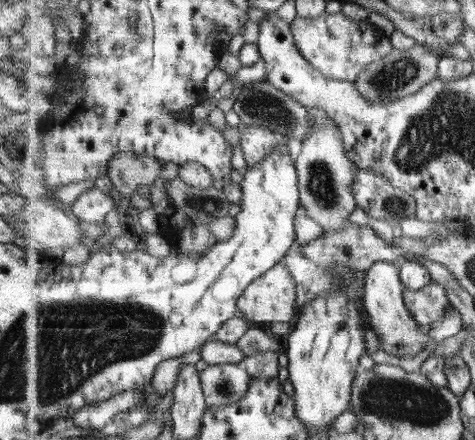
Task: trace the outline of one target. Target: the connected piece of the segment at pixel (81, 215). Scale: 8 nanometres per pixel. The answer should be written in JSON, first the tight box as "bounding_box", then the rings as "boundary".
{"bounding_box":[73,186,115,225],"boundary":[[[96,186],[80,194],[73,203],[73,217],[78,221],[91,221],[93,225],[104,221],[105,217],[115,209],[113,197]]]}

